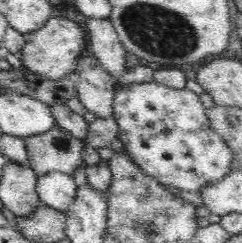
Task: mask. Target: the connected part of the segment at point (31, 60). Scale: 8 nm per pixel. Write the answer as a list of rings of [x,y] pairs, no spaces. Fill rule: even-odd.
[[[63,16],[49,18],[40,30],[28,32],[23,37],[25,44],[19,53],[23,68],[51,80],[59,80],[75,72],[78,58],[84,54],[84,48],[87,46],[82,27]]]

